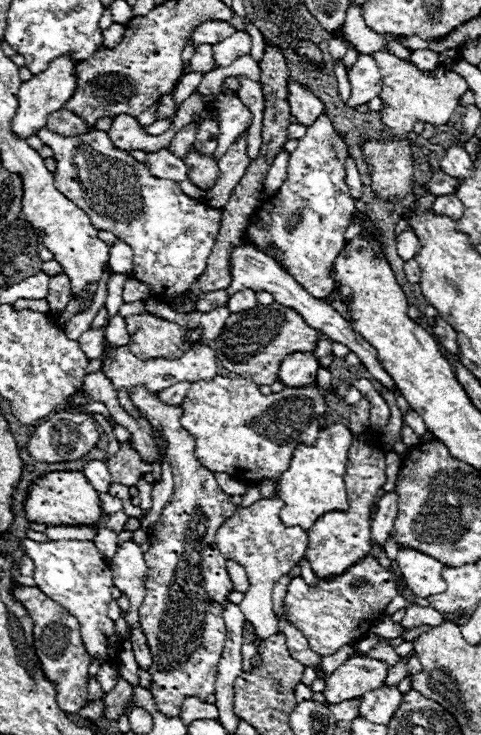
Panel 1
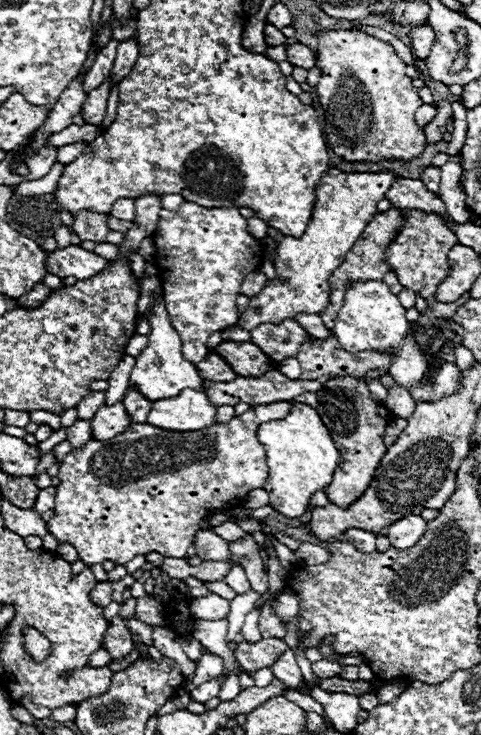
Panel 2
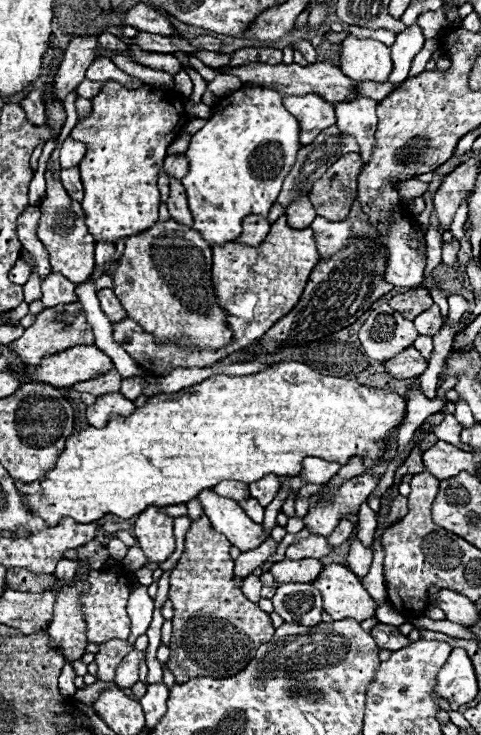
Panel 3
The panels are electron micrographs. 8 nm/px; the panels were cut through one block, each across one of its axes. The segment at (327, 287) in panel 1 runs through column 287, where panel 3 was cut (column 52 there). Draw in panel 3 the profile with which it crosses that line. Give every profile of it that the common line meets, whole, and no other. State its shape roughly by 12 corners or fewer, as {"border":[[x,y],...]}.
{"border":[[46,172],[38,238],[54,272],[94,272],[84,210]]}

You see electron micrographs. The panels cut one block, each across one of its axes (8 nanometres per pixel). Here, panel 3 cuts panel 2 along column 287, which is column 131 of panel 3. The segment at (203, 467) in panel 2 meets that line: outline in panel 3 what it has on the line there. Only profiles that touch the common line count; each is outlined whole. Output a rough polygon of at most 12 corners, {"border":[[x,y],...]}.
{"border":[[104,394],[86,408],[94,428],[112,416],[130,416],[134,402],[118,394]]}

